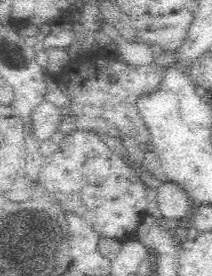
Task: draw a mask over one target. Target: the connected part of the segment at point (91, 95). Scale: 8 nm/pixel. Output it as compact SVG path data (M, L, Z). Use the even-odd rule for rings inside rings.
M110 47L97 48L93 51L82 51L84 54L80 60L74 62L74 66L66 66L56 80L60 82L60 88L68 100L66 106L62 106L64 116L76 116L80 130L94 130L98 134L108 134L114 138L130 138L142 152L154 152L154 140L148 134L145 120L140 116L138 102L144 96L152 96L162 90L164 82L164 68L162 66L132 66L124 60L118 60L118 53ZM92 62L92 74L88 72L88 66Z

